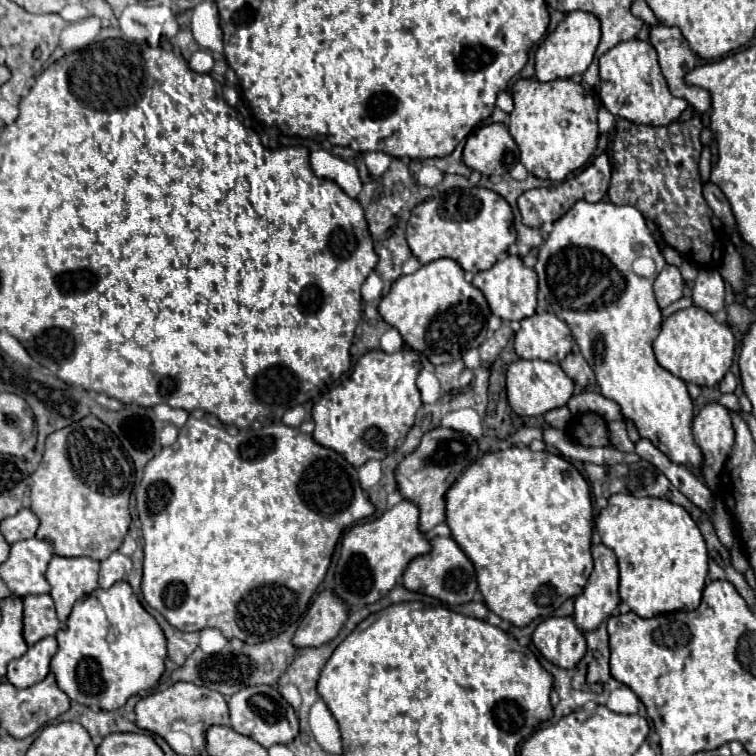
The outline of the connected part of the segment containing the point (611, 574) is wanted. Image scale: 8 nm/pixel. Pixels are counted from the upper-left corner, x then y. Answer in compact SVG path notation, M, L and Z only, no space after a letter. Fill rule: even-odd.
M603 544L593 548L595 568L589 576L589 584L575 600L573 620L581 632L593 632L605 618L613 614L619 600L619 568L613 550Z

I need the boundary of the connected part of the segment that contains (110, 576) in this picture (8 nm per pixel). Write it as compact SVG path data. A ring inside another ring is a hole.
M113 552L107 560L101 562L99 570L99 586L111 588L115 582L123 580L125 574L131 572L131 558L123 556L121 552Z

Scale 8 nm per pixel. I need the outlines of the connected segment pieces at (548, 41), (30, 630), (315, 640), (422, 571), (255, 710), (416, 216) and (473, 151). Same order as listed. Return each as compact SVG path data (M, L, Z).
M575 10L565 16L565 20L559 22L559 26L539 44L535 52L535 78L539 82L551 82L557 78L571 78L575 74L583 74L597 50L601 38L599 20L593 14L587 14L583 10Z
M49 594L23 598L23 638L29 646L45 636L55 636L67 626L57 620L55 606Z
M325 590L321 592L309 612L305 614L303 622L299 624L295 636L293 636L293 646L295 648L317 648L337 636L341 626L347 620L347 606L335 598L333 592Z
M435 536L431 540L431 552L425 556L415 558L405 574L403 574L403 586L413 592L429 594L449 606L465 604L471 602L475 590L477 590L477 578L475 578L475 568L471 560L463 554L463 550L457 546L457 542L451 537Z
M249 686L239 690L229 700L229 714L231 714L231 728L243 736L253 738L263 748L269 748L273 744L289 744L299 732L299 720L293 708L271 686Z
M481 186L453 190L453 196L445 204L445 212L439 200L429 198L415 206L407 222L407 244L421 264L429 264L439 258L451 258L465 272L473 274L489 270L495 264L497 256L505 252L513 242L515 228L511 206L497 192Z
M485 124L469 134L463 162L481 174L503 176L519 162L519 148L505 124Z

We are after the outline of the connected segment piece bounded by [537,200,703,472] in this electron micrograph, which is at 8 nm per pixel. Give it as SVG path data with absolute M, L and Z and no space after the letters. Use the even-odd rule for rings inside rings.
M579 200L577 204L573 204L573 208L569 212L565 212L557 222L555 222L555 228L553 232L549 234L549 238L539 246L539 256L537 256L537 264L541 264L545 268L545 276L547 276L547 286L551 290L551 308L553 312L571 328L571 334L575 338L575 342L579 344L579 350L583 354L583 358L589 362L589 366L593 368L595 376L597 376L597 384L601 388L601 394L613 402L617 402L623 410L623 416L627 420L633 420L641 438L649 438L671 462L675 464L691 464L697 472L701 468L701 462L703 462L703 456L701 456L701 450L699 446L695 446L695 440L693 440L693 434L691 434L691 420L693 420L693 402L689 398L689 392L687 392L687 386L681 378L673 376L669 370L665 370L663 366L657 364L655 360L655 354L653 354L653 340L659 336L659 330L661 330L661 310L657 306L657 300L655 300L655 294L653 294L653 282L658 276L659 272L663 270L665 266L665 258L661 256L659 248L657 248L657 242L653 240L647 224L645 224L645 218L641 216L641 212L633 206L617 206L613 202L587 202L587 200Z

